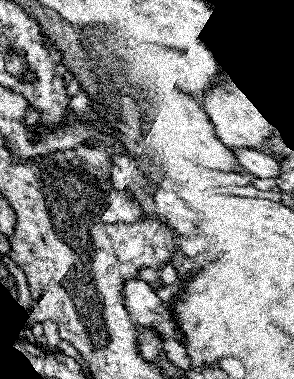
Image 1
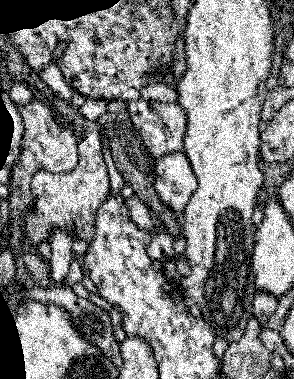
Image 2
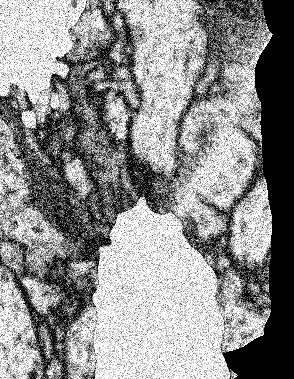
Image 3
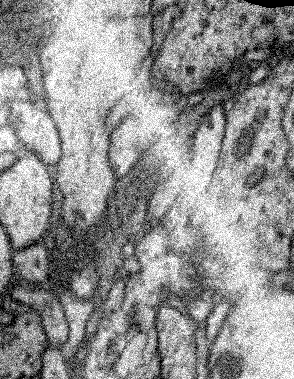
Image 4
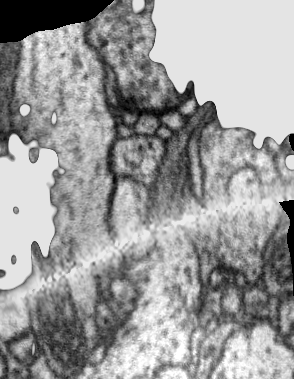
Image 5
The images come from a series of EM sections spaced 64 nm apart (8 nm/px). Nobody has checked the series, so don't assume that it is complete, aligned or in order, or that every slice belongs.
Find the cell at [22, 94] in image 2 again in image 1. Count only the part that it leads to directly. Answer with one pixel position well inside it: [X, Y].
[150, 339]

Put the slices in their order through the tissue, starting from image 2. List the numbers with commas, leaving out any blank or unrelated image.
2, 5, 4, 3, 1

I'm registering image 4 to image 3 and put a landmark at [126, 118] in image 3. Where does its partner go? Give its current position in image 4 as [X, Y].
[111, 138]

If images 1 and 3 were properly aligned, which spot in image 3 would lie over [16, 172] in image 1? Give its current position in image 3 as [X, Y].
[59, 265]

